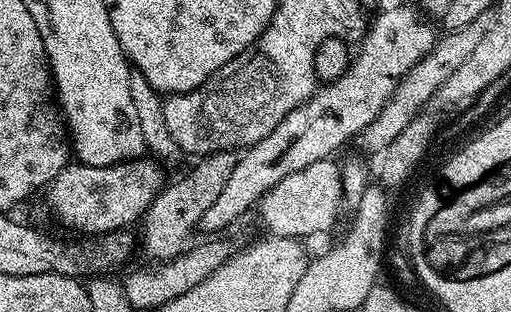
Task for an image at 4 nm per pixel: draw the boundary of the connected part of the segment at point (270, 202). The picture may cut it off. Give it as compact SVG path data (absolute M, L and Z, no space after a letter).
M334 160L318 161L309 163L301 171L293 171L293 175L285 175L281 183L264 195L257 206L257 214L263 220L266 232L273 237L294 237L296 239L308 239L314 233L327 233L339 221L339 212L345 209L343 200L343 171L338 164L334 165Z

